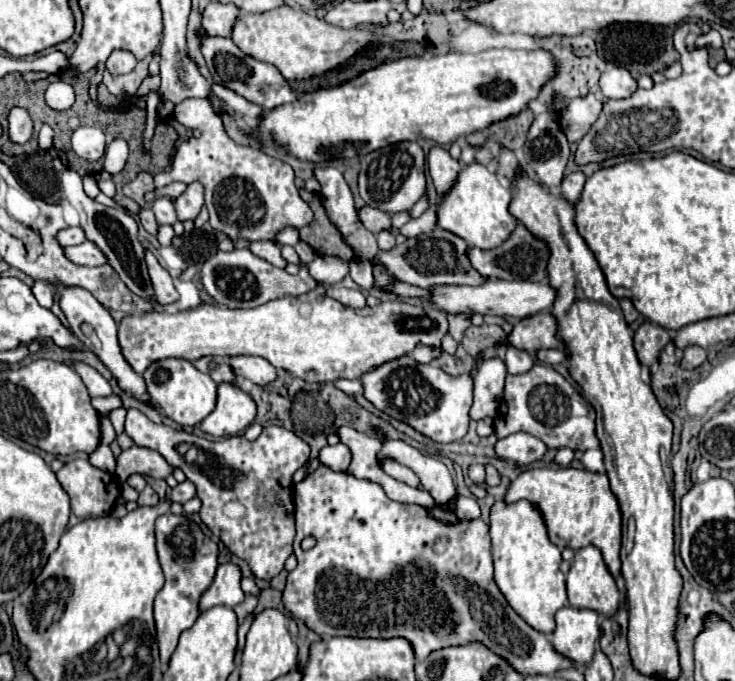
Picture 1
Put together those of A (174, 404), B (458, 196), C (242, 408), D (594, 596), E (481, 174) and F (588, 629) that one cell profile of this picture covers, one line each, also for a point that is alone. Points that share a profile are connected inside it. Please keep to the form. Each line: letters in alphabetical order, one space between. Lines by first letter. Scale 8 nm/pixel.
A
B E
C
D
F

